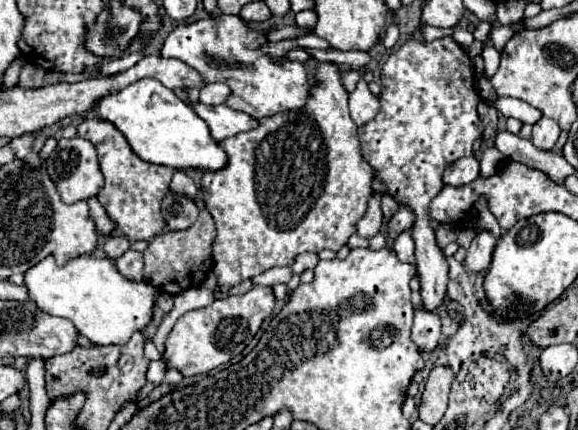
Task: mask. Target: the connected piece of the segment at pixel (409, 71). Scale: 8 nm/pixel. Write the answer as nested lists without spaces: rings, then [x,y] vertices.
[[[419,27],[413,37],[383,63],[381,109],[375,119],[357,129],[361,155],[375,169],[385,191],[415,213],[415,223],[409,231],[415,241],[421,295],[429,311],[443,303],[449,265],[429,225],[427,209],[431,199],[443,189],[441,175],[445,167],[461,157],[471,157],[473,143],[483,135],[483,123],[477,113],[479,101],[473,63],[465,49],[451,35],[427,43]]]

